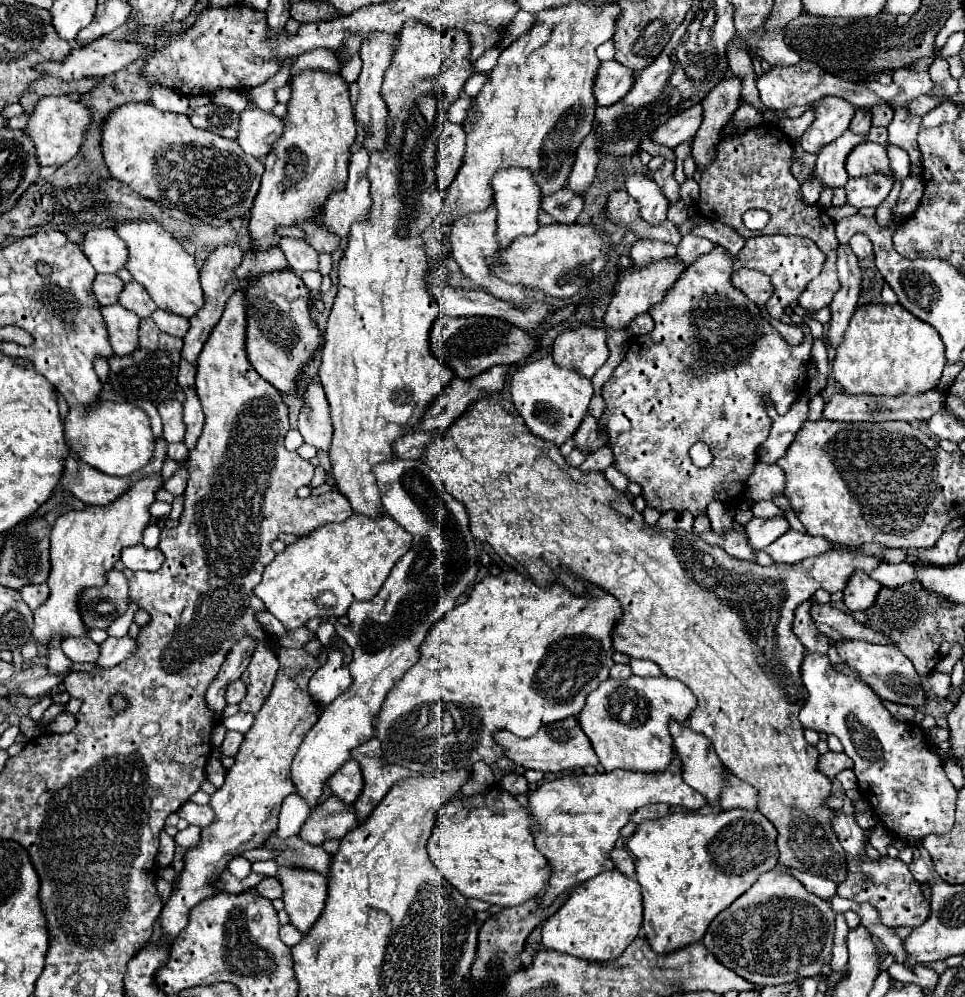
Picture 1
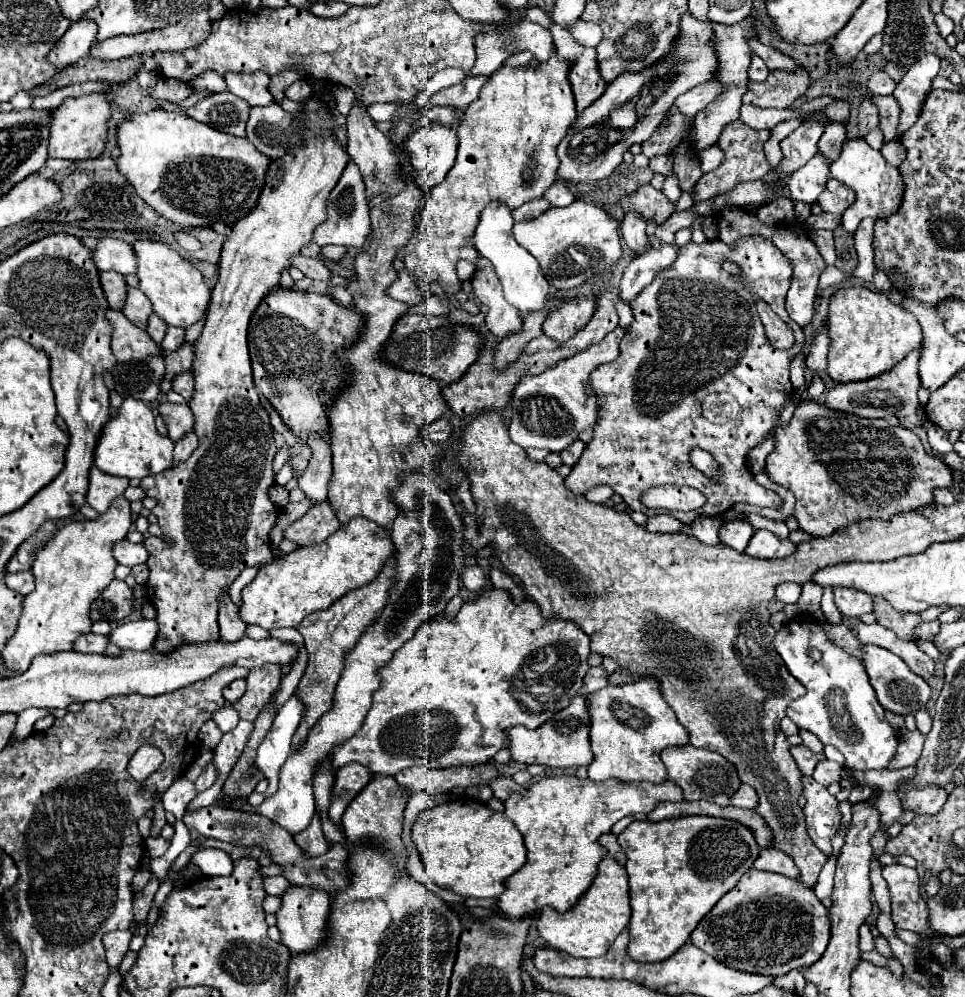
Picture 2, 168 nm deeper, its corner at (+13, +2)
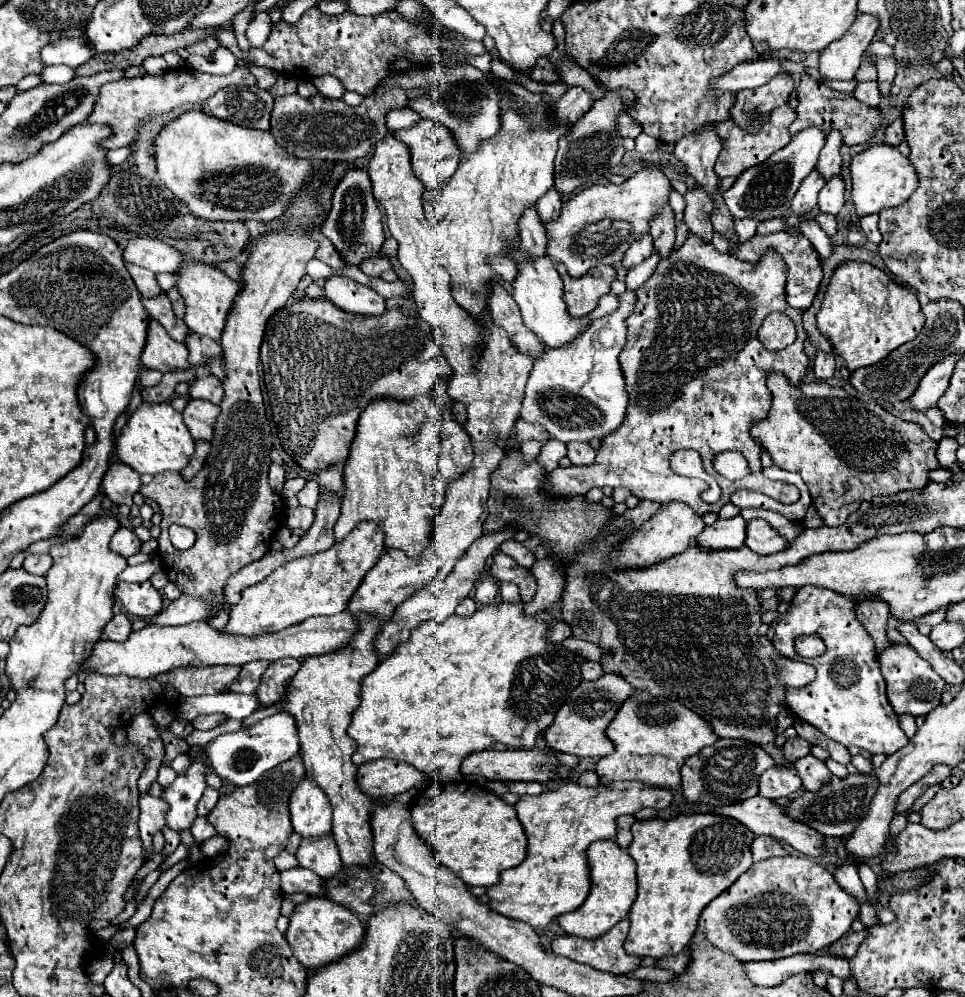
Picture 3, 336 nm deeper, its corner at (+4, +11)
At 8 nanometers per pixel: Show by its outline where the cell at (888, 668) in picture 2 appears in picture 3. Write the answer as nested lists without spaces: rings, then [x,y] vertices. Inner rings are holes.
[[[891,644],[879,654],[879,664],[881,664],[883,678],[887,682],[889,704],[897,714],[925,716],[941,704],[941,694],[945,686],[943,678],[909,644]]]

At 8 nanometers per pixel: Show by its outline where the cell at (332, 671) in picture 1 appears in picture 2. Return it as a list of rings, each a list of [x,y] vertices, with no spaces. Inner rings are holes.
[[[290,697],[288,703],[278,711],[268,735],[264,741],[258,745],[256,751],[256,769],[268,779],[268,781],[278,781],[280,767],[286,763],[290,755],[290,743],[292,735],[298,729],[298,723],[302,719],[302,709],[304,705]]]

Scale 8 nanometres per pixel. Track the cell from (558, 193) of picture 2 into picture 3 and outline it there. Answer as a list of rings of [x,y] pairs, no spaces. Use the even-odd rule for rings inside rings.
[[[551,188],[547,194],[543,194],[537,200],[535,206],[537,206],[537,212],[539,212],[541,220],[551,220],[551,218],[555,218],[559,214],[561,204],[563,204],[563,196],[555,188]]]

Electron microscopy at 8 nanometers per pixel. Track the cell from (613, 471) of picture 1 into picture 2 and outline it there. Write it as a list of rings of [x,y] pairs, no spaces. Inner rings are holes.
[[[598,485],[586,493],[586,499],[592,503],[606,503],[612,497],[612,489],[608,485]]]

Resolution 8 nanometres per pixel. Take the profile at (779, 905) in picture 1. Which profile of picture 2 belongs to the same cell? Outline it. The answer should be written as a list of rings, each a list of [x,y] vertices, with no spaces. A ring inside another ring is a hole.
[[[750,869],[690,935],[692,943],[730,969],[784,975],[816,963],[830,941],[828,909],[800,879]]]

